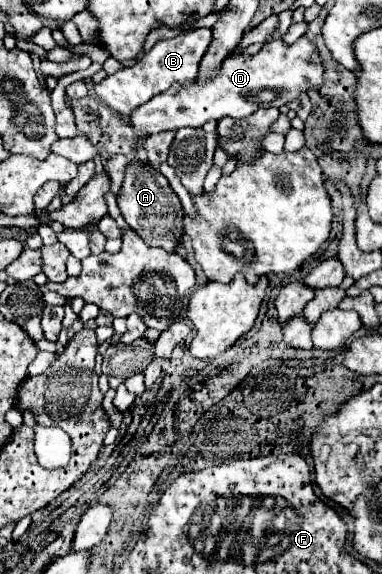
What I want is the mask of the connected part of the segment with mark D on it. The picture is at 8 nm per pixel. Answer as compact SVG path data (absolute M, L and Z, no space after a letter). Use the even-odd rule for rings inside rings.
M303 36L293 46L285 46L281 40L267 42L255 56L231 56L225 58L215 76L203 84L191 80L185 84L173 84L165 94L157 94L129 114L129 124L137 136L151 136L165 130L201 128L207 120L221 120L225 116L245 118L261 106L283 106L295 100L301 92L311 90L323 82L323 64L315 46Z

